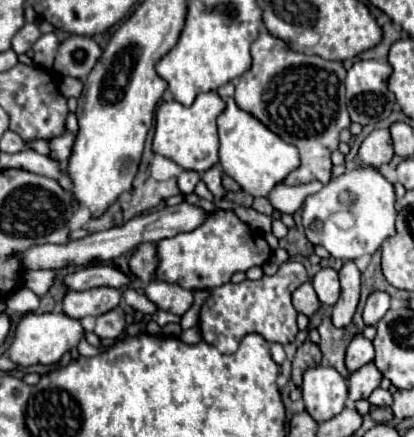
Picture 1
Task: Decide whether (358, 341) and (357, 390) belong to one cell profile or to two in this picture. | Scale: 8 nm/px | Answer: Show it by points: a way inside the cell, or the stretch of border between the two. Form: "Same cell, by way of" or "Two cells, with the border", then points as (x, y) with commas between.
Two cells, with the border (349, 374), (355, 373), (356, 371), (358, 371), (358, 369), (364, 367), (364, 365), (373, 362)

